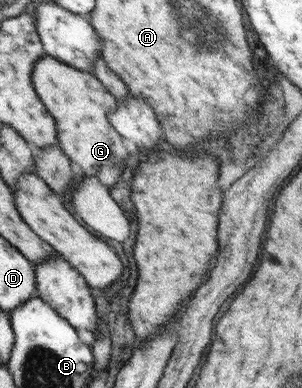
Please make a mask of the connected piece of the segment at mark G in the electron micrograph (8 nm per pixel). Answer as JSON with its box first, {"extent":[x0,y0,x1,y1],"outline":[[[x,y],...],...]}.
{"extent":[31,54,129,187],"outline":[[[43,54],[34,64],[31,81],[38,98],[53,116],[57,128],[58,145],[81,167],[85,176],[97,177],[107,187],[111,187],[125,169],[129,152],[123,146],[122,135],[109,123],[107,112],[117,107],[116,97],[94,76],[93,73],[74,68],[49,54]]]}

